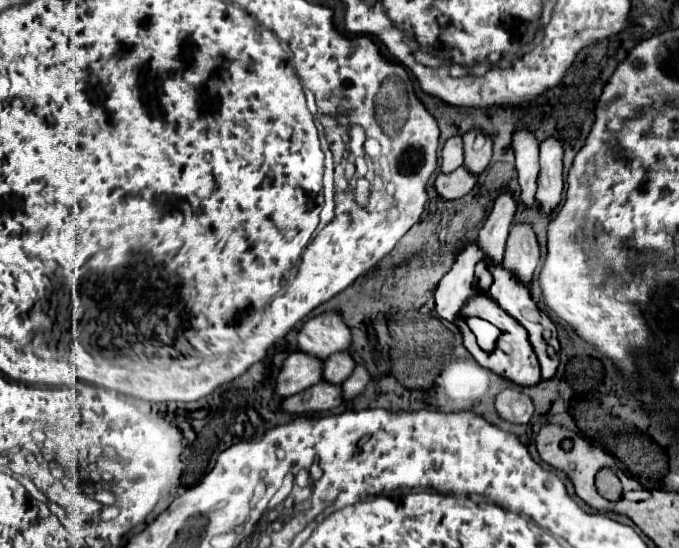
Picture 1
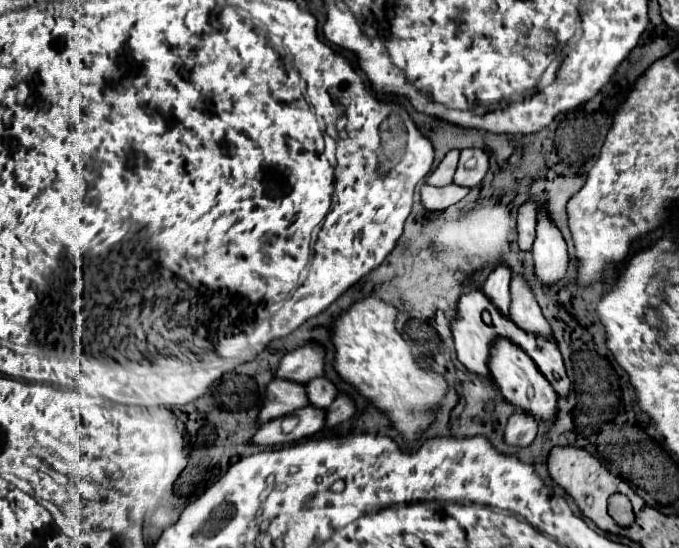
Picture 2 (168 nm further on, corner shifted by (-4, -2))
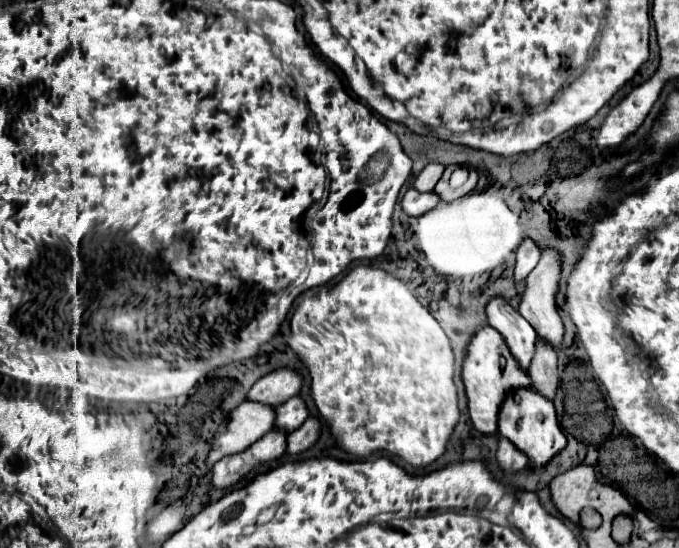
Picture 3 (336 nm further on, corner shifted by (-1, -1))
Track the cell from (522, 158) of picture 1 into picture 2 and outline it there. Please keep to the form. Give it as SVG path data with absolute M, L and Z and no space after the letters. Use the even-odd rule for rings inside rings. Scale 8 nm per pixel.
M528 200L518 210L518 246L520 250L532 250L536 234L536 202Z

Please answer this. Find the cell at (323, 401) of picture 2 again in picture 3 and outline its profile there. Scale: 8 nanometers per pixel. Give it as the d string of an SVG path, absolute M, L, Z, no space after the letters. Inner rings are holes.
M295 395L287 403L277 407L275 427L287 429L287 431L295 431L299 425L303 425L303 421L307 421L307 417L309 417L307 401L301 395Z

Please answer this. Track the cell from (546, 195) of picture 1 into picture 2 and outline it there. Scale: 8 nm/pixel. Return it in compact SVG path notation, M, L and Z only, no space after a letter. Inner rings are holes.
M546 210L538 214L536 242L532 248L532 256L534 256L534 276L544 288L556 286L564 278L570 262L568 248L562 234L550 222Z

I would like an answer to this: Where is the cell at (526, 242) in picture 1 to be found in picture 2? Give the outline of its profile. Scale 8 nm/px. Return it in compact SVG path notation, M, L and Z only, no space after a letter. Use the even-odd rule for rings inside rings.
M514 276L510 282L510 292L512 292L512 306L510 306L510 318L528 334L538 334L544 338L552 338L550 324L540 312L540 306L526 284L522 276Z

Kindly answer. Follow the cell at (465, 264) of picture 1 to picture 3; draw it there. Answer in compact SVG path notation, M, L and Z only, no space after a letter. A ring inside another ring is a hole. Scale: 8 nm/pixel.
M489 325L479 327L475 331L475 335L469 339L469 345L465 349L465 361L463 361L461 377L463 377L463 383L467 389L467 397L469 397L471 421L475 425L475 429L485 433L485 435L497 433L499 407L501 407L503 399L507 397L507 391L523 387L523 385L533 387L533 379L529 377L527 371L523 371L519 367L515 357L509 353L509 349L503 341L503 335Z

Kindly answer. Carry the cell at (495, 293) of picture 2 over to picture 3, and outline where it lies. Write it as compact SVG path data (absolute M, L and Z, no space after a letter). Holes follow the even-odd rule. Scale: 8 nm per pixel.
M491 297L485 313L489 325L505 337L505 343L513 357L519 361L519 365L523 369L529 369L533 357L533 343L537 337L535 329L503 297Z

